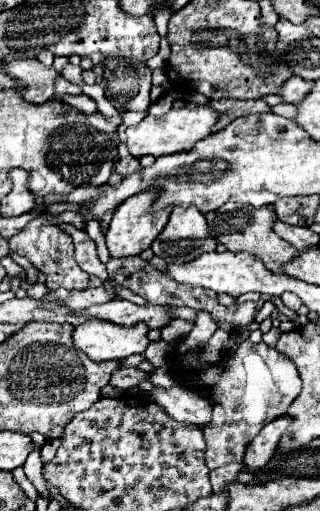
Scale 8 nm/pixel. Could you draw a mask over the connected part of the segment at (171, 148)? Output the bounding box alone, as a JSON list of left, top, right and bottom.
[125,107,217,159]

